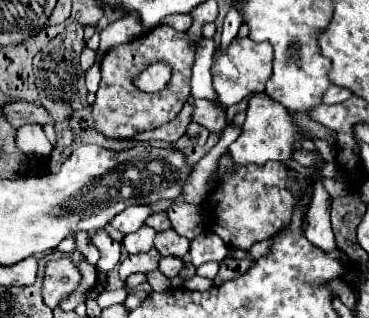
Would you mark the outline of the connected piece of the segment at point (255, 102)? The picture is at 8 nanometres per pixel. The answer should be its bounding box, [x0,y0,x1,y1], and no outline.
[229,93,313,165]

